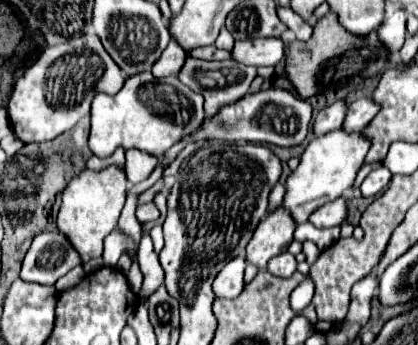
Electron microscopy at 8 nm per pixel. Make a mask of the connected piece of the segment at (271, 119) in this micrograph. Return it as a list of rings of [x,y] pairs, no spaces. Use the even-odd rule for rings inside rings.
[[[276,87],[276,89],[266,89],[254,95],[248,93],[244,99],[240,99],[240,103],[234,103],[232,107],[224,107],[224,111],[216,115],[216,119],[206,119],[202,129],[198,129],[196,133],[188,135],[188,139],[172,147],[172,151],[168,151],[168,155],[162,157],[164,167],[168,167],[188,143],[194,143],[200,139],[208,139],[208,141],[216,139],[216,141],[226,141],[226,143],[248,141],[248,143],[272,143],[280,147],[296,147],[308,137],[312,115],[314,115],[312,103],[286,89]]]

